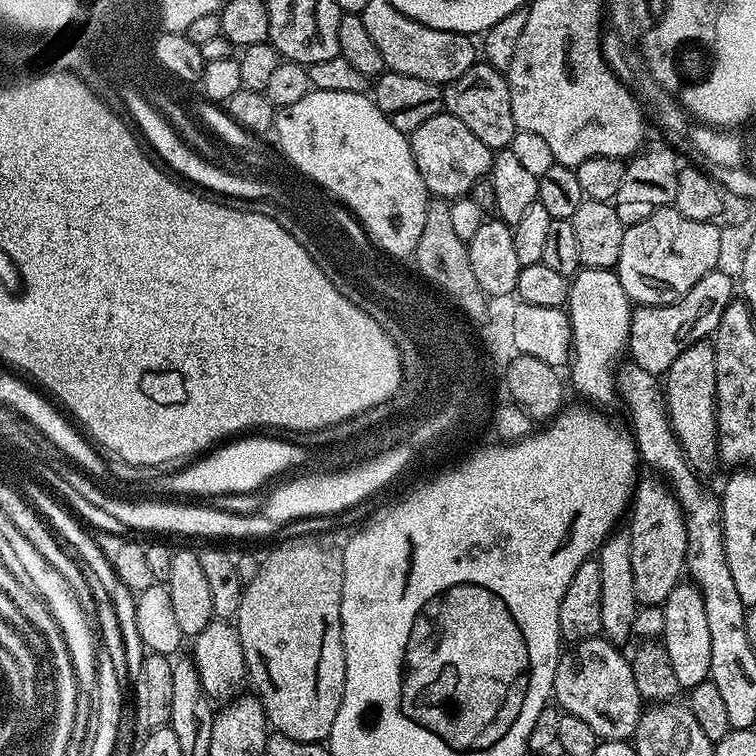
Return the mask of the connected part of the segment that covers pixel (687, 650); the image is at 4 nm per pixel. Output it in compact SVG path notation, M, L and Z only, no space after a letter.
M681 582L664 599L664 630L662 643L666 654L670 654L670 663L674 665L674 675L678 677L681 689L690 690L710 676L710 625L706 622L706 606L700 589L691 582Z

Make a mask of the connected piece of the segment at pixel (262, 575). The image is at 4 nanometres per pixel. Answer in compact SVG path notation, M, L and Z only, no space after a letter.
M324 532L321 536L300 536L297 540L288 540L280 544L260 564L260 569L245 583L240 593L240 604L234 613L234 627L240 635L240 645L244 651L244 661L248 666L248 675L251 683L256 683L255 695L264 707L264 713L269 725L279 735L294 738L298 742L319 744L327 741L334 726L334 718L338 718L338 706L342 706L342 694L346 686L346 658L344 657L344 639L342 638L342 578L344 577L344 545L332 532Z

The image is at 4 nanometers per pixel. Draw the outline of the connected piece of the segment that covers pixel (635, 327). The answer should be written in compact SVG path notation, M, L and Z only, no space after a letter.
M713 270L673 304L649 304L632 309L632 335L630 337L631 363L642 366L651 376L663 377L678 354L692 343L707 340L722 322L726 306L734 299L734 280L721 270Z

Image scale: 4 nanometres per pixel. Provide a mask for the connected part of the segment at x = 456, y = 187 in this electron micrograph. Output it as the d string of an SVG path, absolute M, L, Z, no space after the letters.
M439 112L434 118L422 122L418 130L411 132L410 143L414 162L418 166L418 174L422 174L422 182L426 182L428 191L433 197L443 198L449 202L467 197L472 187L492 171L493 149L488 148L486 142L482 142L465 124L458 122L458 118L454 118L448 112Z

